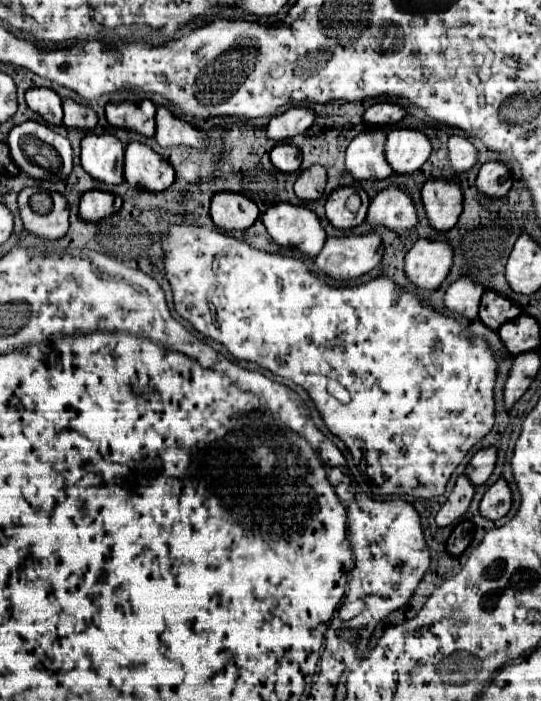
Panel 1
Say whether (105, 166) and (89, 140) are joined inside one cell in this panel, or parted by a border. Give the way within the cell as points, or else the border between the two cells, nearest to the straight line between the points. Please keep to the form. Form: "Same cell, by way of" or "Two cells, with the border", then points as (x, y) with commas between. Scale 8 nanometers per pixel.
Same cell, by way of (93, 161)

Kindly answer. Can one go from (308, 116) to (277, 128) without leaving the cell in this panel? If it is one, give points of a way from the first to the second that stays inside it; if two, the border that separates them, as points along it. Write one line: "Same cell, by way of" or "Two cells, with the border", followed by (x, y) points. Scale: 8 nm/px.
Same cell, by way of (295, 116)

